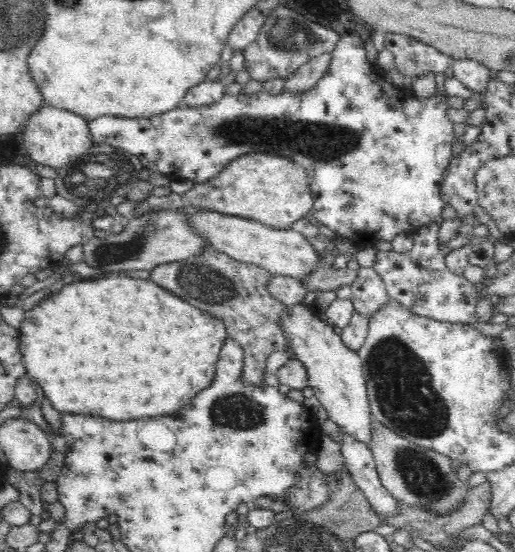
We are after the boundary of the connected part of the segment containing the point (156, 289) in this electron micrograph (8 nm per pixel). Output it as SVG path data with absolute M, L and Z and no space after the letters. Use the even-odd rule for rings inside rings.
M122 274L98 275L91 279L82 279L67 284L58 293L48 292L47 295L34 305L30 310L25 311L24 320L19 328L20 351L24 359L27 374L36 379L40 386L41 396L52 401L52 405L61 413L82 413L92 414L110 420L138 420L138 418L151 418L158 414L170 414L178 412L184 404L188 404L198 392L202 392L213 383L216 374L216 364L220 358L222 346L226 342L227 330L222 319L202 311L201 308L194 308L189 301L178 298L172 292L164 290L162 285L158 286L151 279L130 278Z

